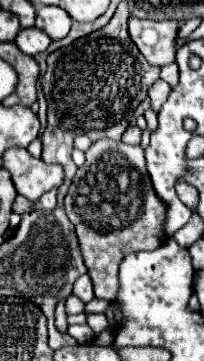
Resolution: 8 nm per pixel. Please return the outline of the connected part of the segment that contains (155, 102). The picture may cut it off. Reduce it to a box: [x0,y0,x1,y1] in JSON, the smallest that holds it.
[148,84,170,112]

